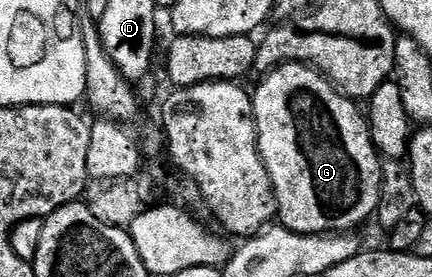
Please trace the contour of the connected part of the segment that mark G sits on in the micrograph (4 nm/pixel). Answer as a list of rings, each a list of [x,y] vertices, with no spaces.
[[[287,62],[278,66],[261,79],[258,91],[253,91],[254,119],[258,125],[258,150],[262,154],[264,164],[268,168],[270,182],[274,185],[274,200],[276,203],[276,218],[287,230],[295,230],[301,234],[341,234],[353,231],[366,217],[375,213],[376,197],[380,194],[382,162],[378,150],[370,138],[370,128],[367,119],[357,110],[355,103],[345,97],[341,90],[324,74],[318,73],[313,66],[303,66],[301,62]]]

